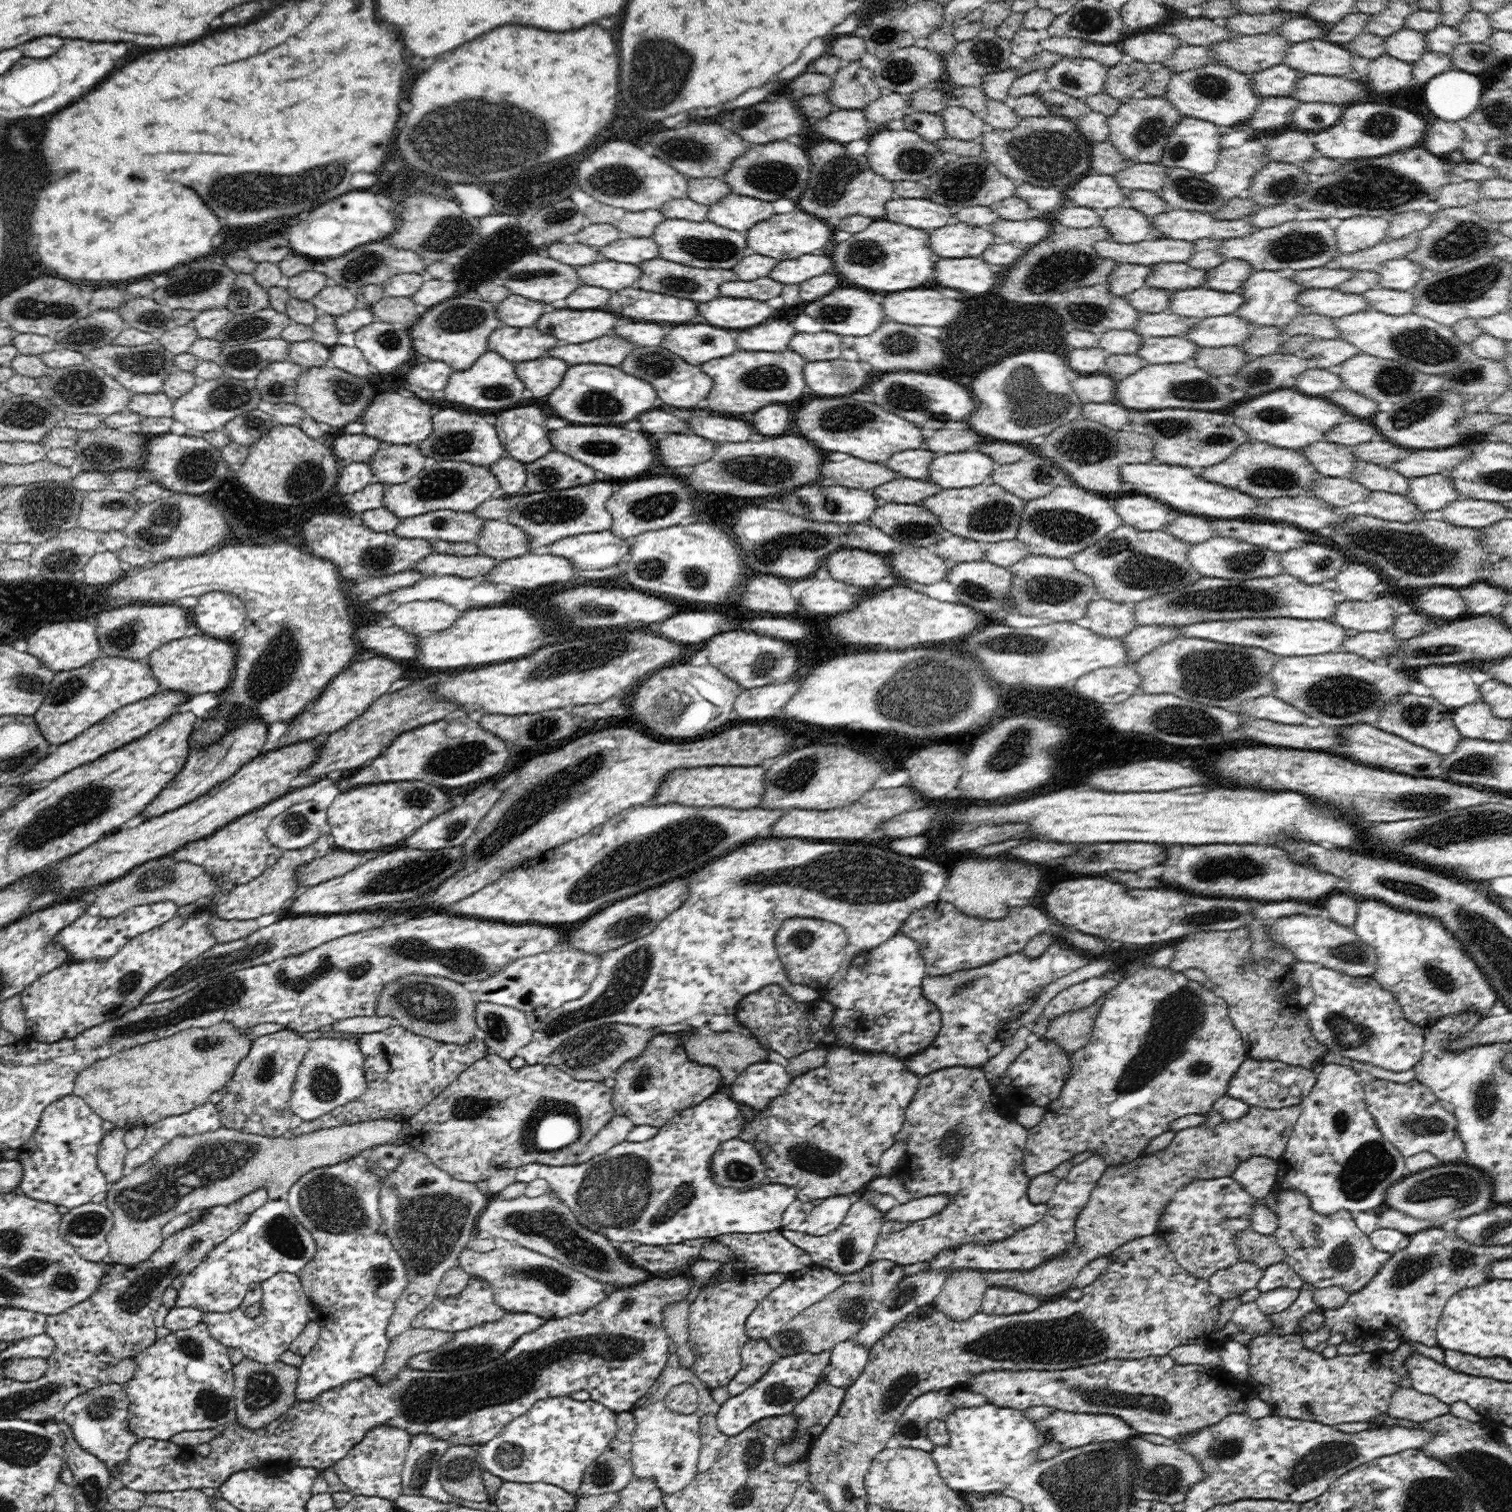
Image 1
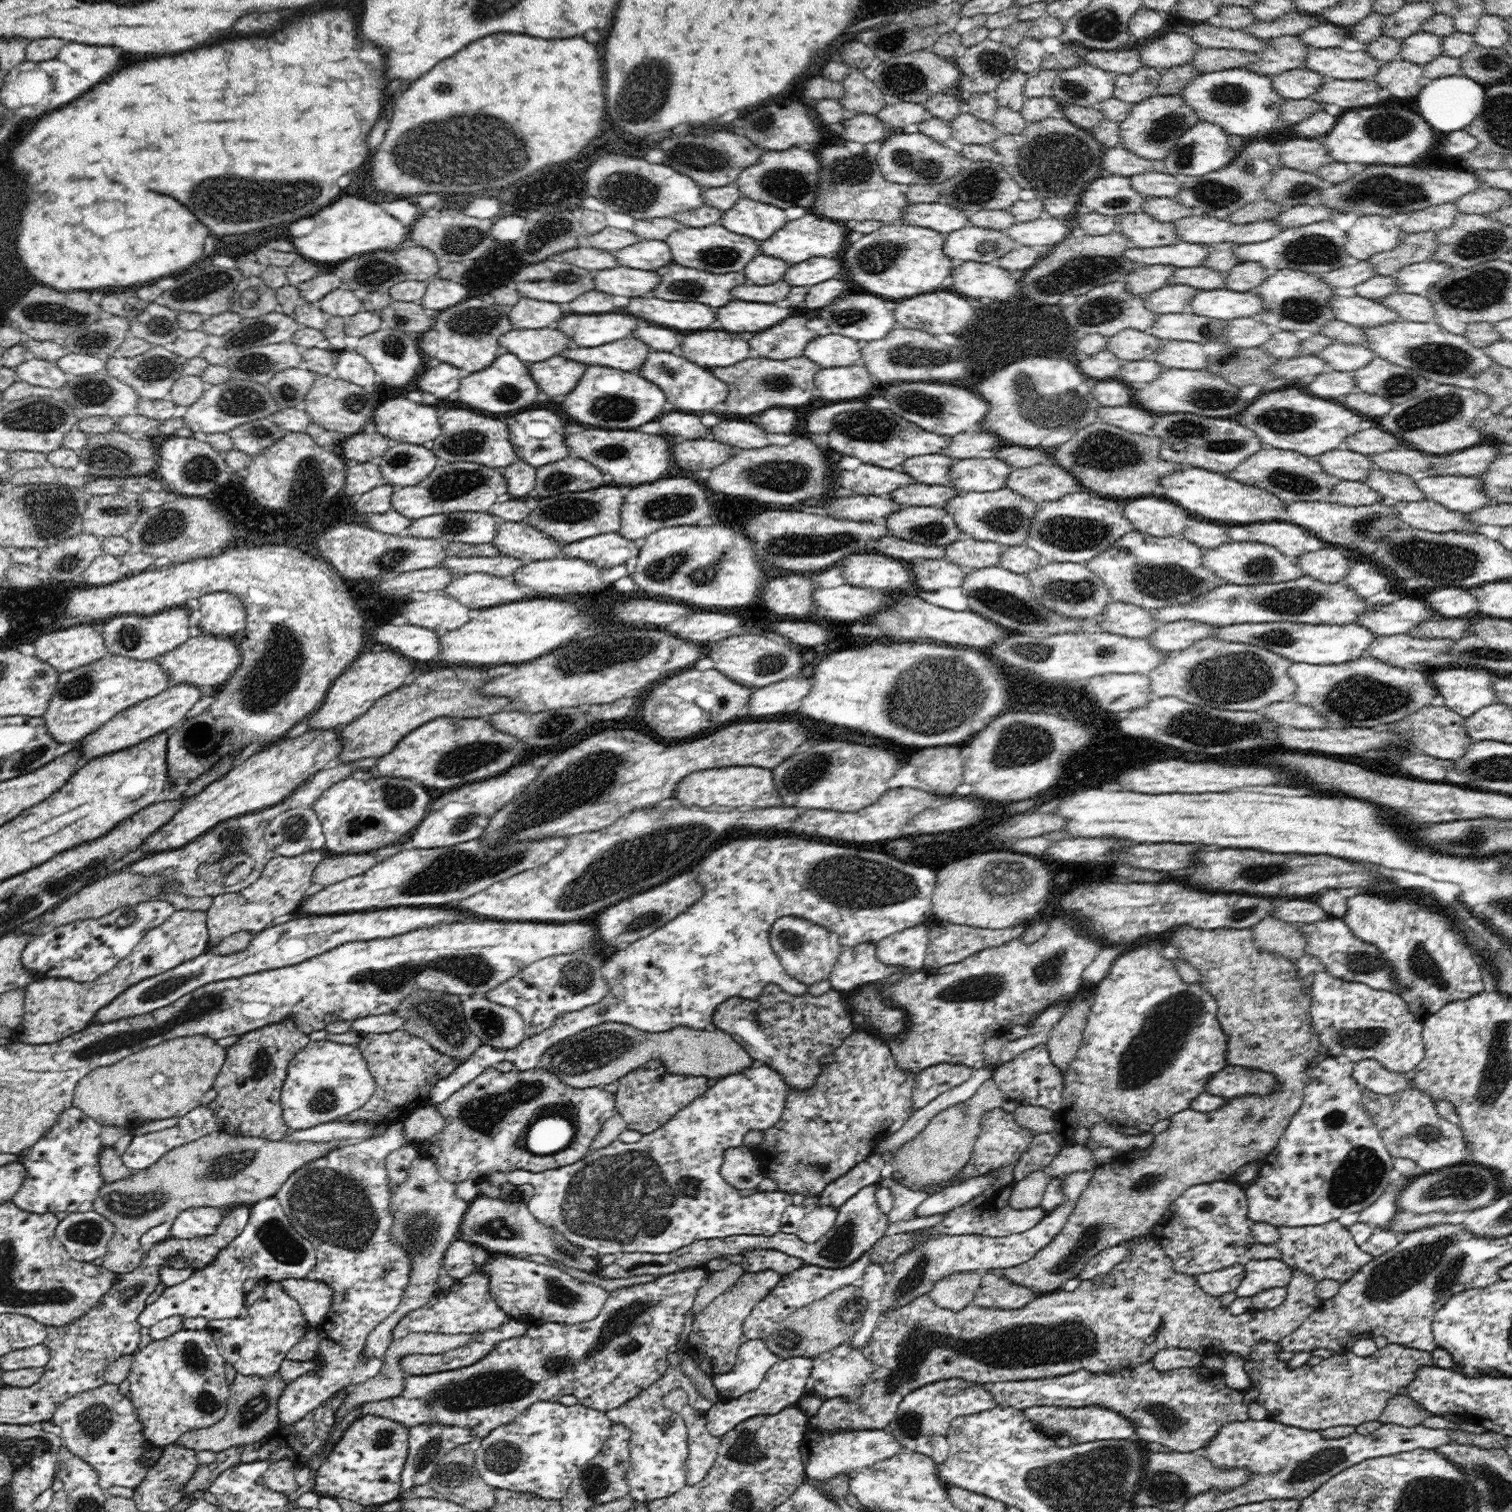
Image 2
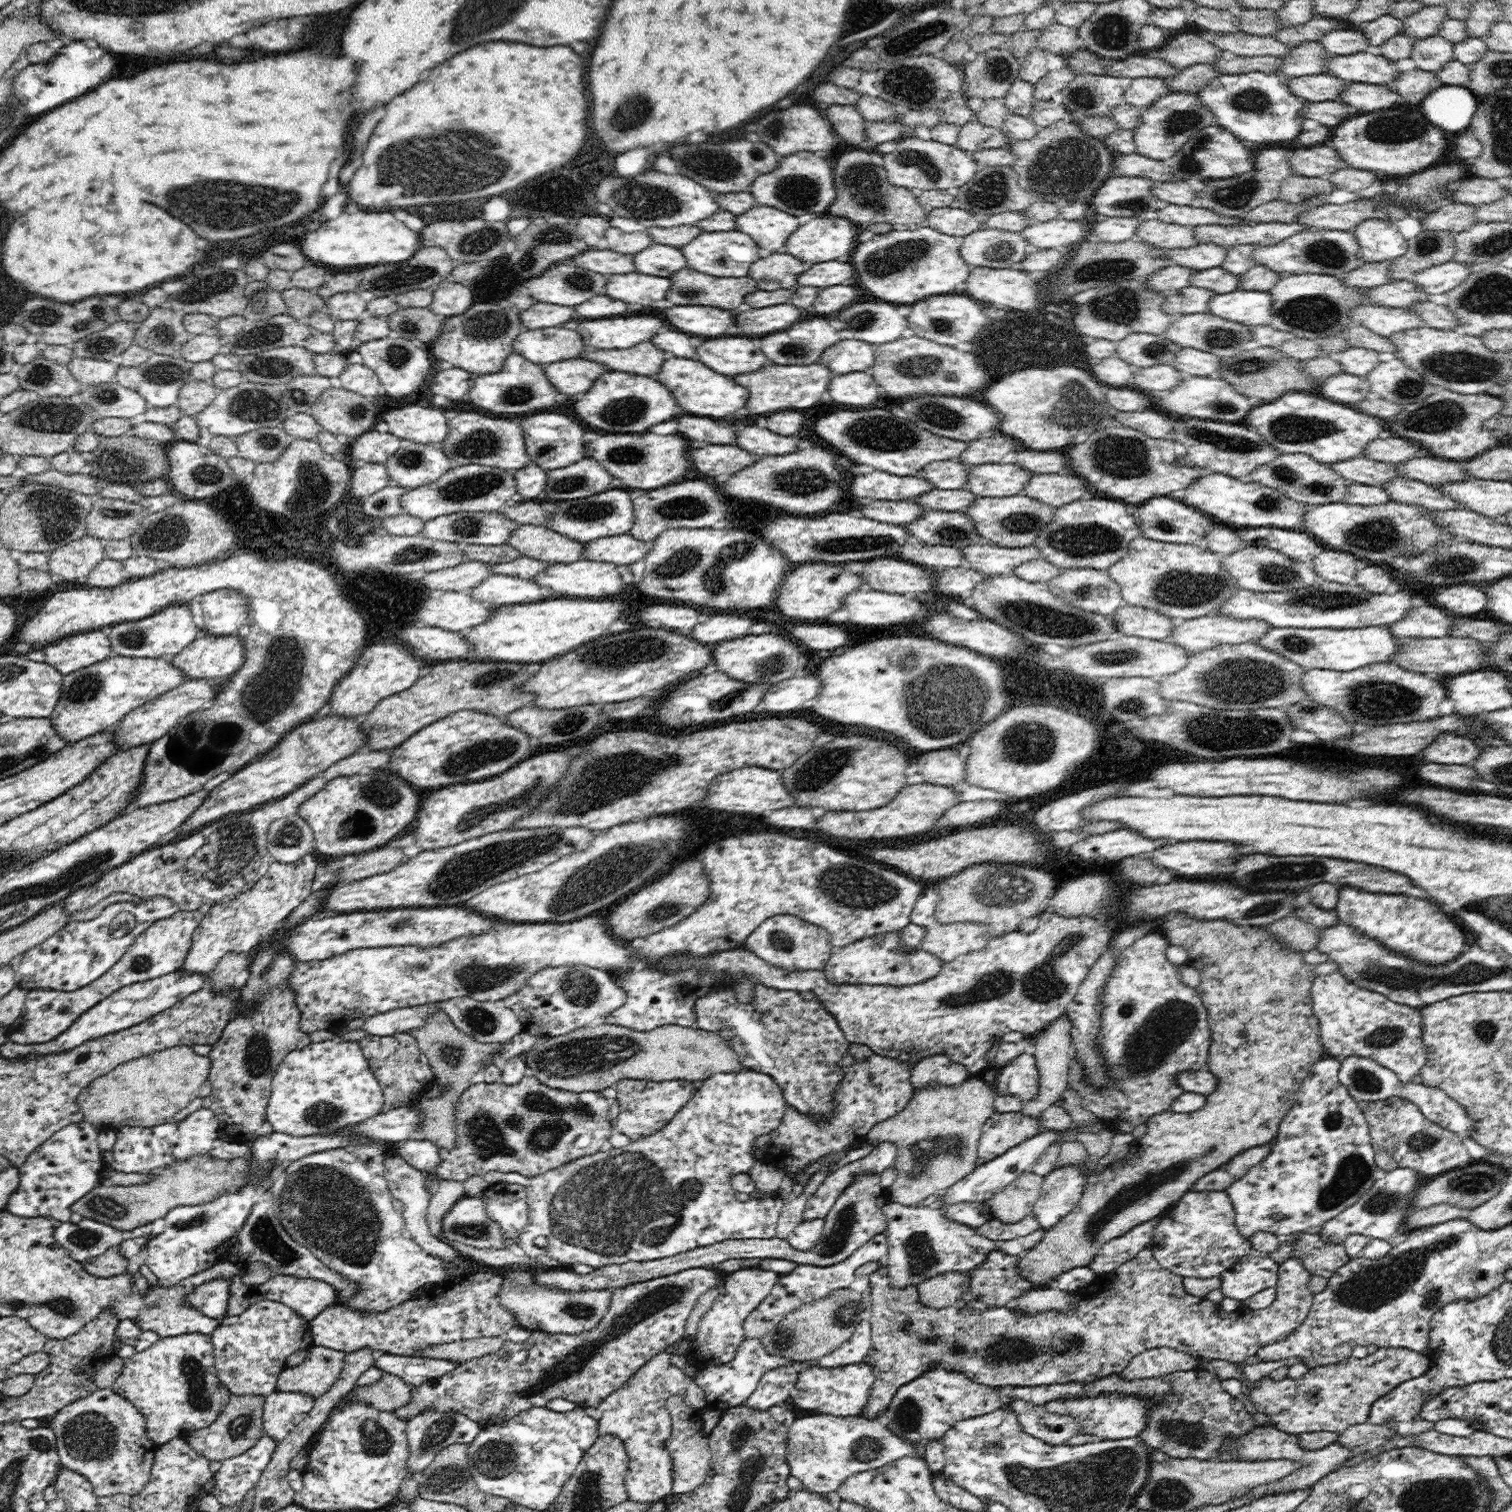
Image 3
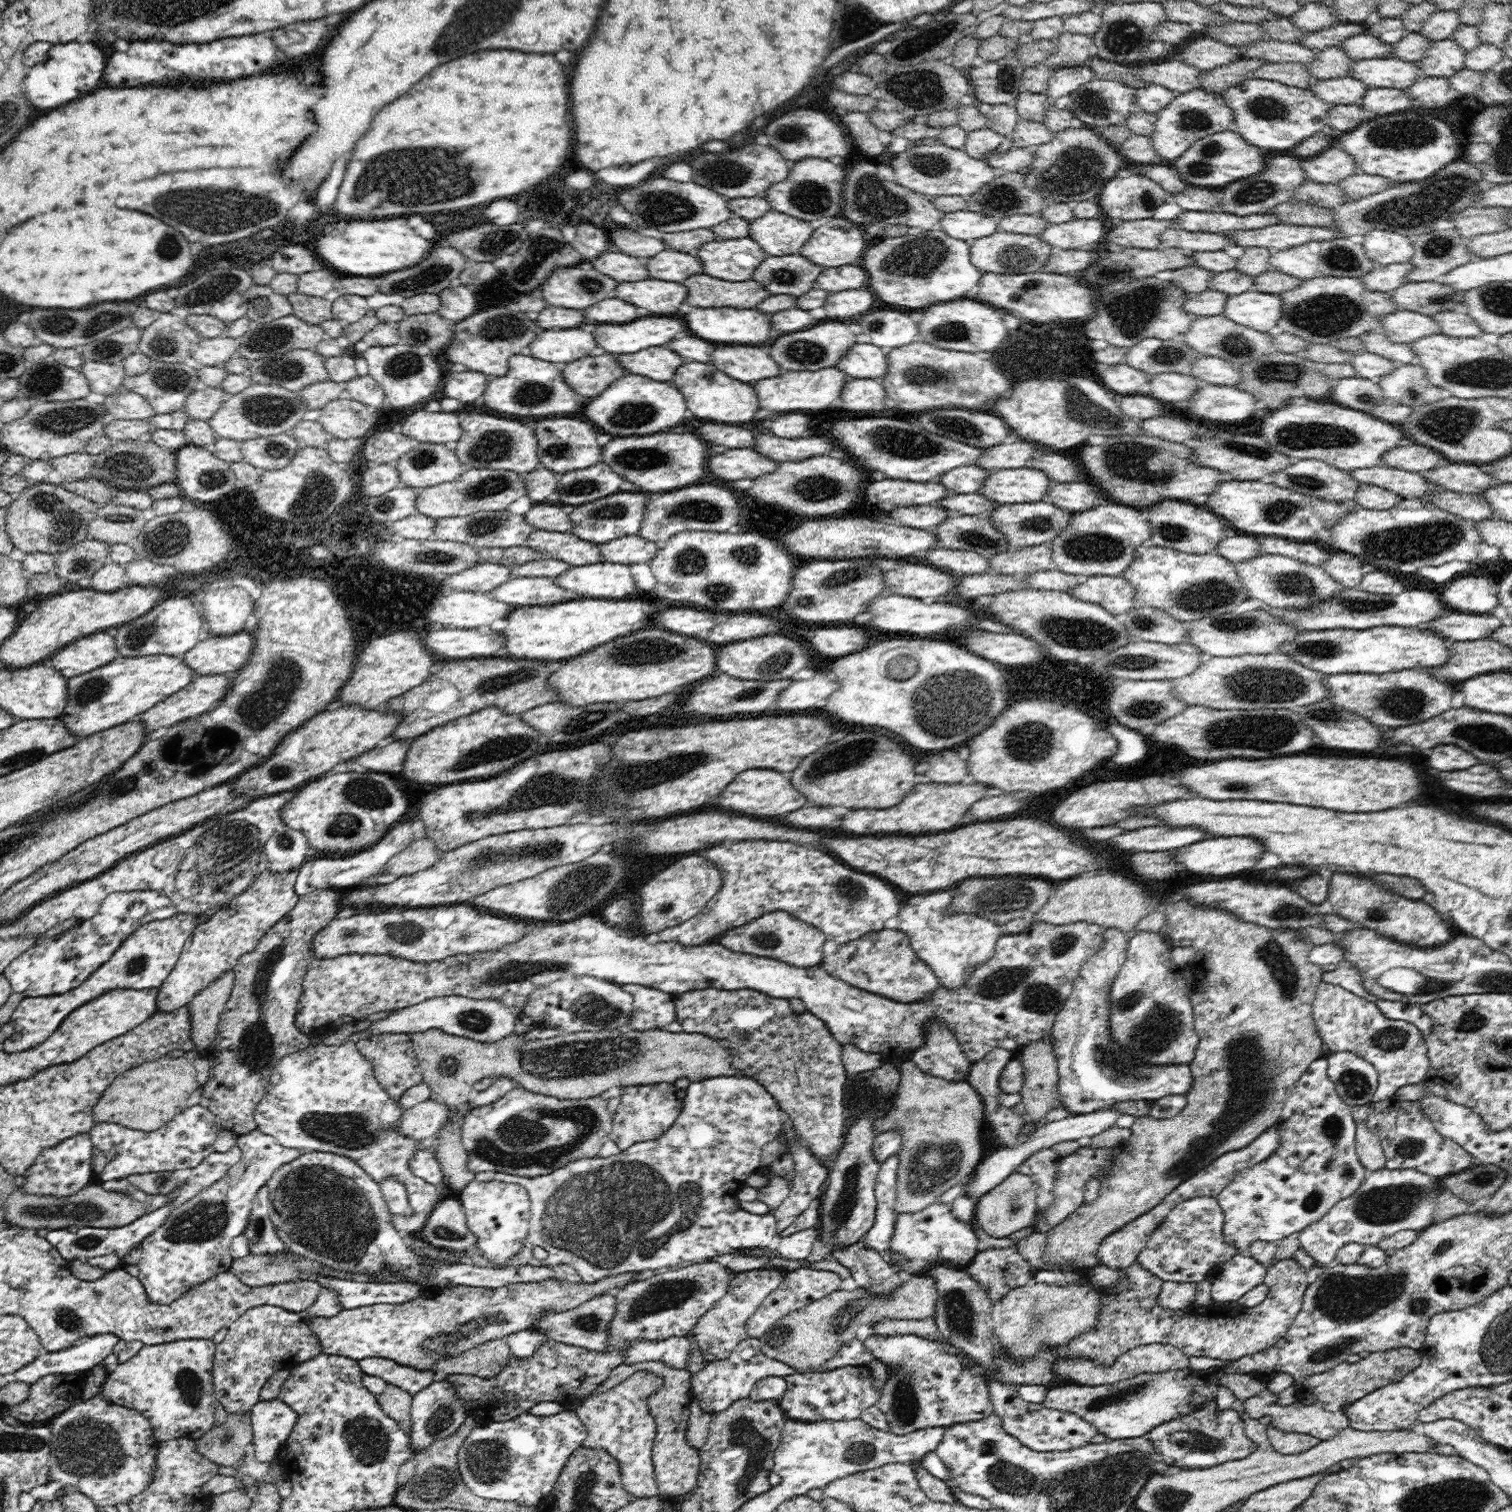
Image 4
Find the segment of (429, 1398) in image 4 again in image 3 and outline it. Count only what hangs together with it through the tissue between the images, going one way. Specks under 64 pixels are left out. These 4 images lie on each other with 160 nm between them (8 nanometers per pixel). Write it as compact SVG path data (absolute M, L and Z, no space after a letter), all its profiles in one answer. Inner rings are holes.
M426 1408L420 1414L406 1420L407 1441L409 1442L409 1473L420 1474L435 1460L440 1450L450 1444L462 1443L468 1445L481 1431L481 1425L459 1412L440 1412Z

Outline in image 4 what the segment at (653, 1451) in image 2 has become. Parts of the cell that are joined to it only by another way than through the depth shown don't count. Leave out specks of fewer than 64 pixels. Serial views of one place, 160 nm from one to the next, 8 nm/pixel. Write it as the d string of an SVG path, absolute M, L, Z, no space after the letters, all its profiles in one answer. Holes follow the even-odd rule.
M635 1372L630 1378L605 1390L602 1394L586 1399L575 1407L575 1413L584 1426L587 1436L581 1446L590 1449L602 1449L617 1460L623 1488L635 1499L658 1495L655 1471L652 1465L652 1442L656 1436L656 1423L648 1413L646 1400L662 1386L664 1379L648 1373Z

